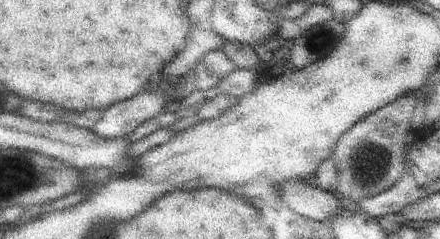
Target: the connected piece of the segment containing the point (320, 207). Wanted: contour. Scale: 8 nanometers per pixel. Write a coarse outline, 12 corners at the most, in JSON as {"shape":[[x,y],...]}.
{"shape":[[313,181],[284,182],[290,209],[321,222],[345,210]]}

